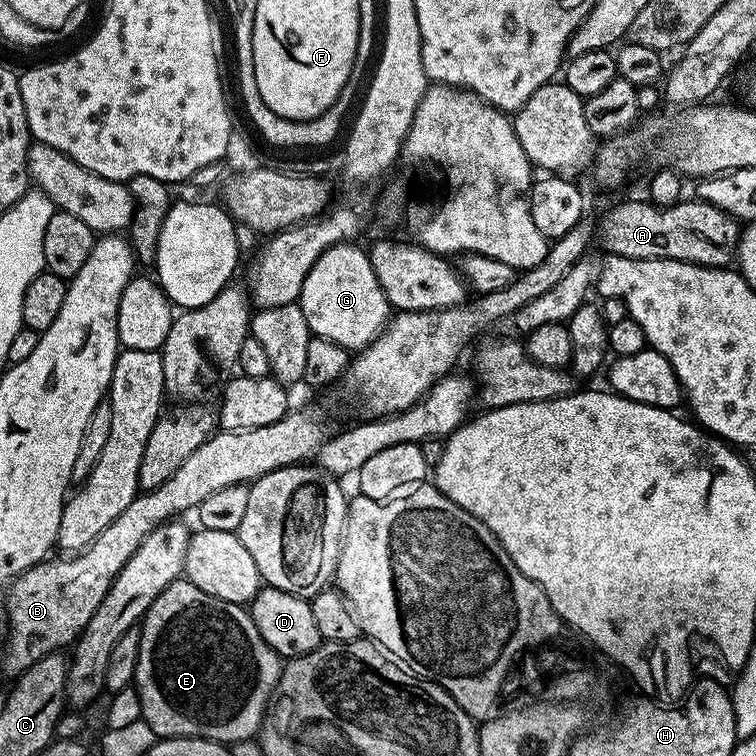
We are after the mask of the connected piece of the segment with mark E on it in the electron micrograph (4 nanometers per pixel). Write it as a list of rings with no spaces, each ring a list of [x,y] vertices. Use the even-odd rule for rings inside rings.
[[[186,578],[166,586],[148,607],[140,629],[134,687],[142,702],[142,718],[160,738],[199,738],[231,746],[251,740],[266,719],[282,671],[282,657],[258,634],[245,605],[222,602]]]

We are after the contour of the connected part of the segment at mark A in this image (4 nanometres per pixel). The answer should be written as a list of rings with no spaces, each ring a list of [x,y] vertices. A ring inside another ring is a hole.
[[[695,198],[681,199],[668,207],[657,207],[647,199],[624,200],[610,209],[598,224],[598,240],[604,243],[605,253],[635,260],[681,260],[687,264],[701,264],[703,268],[722,268],[736,259],[736,245],[740,242],[742,228],[718,206]]]

